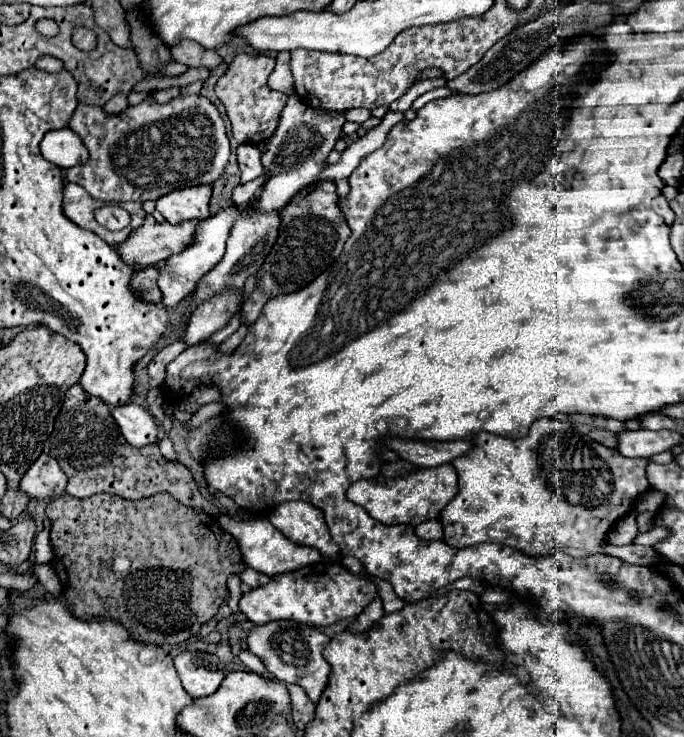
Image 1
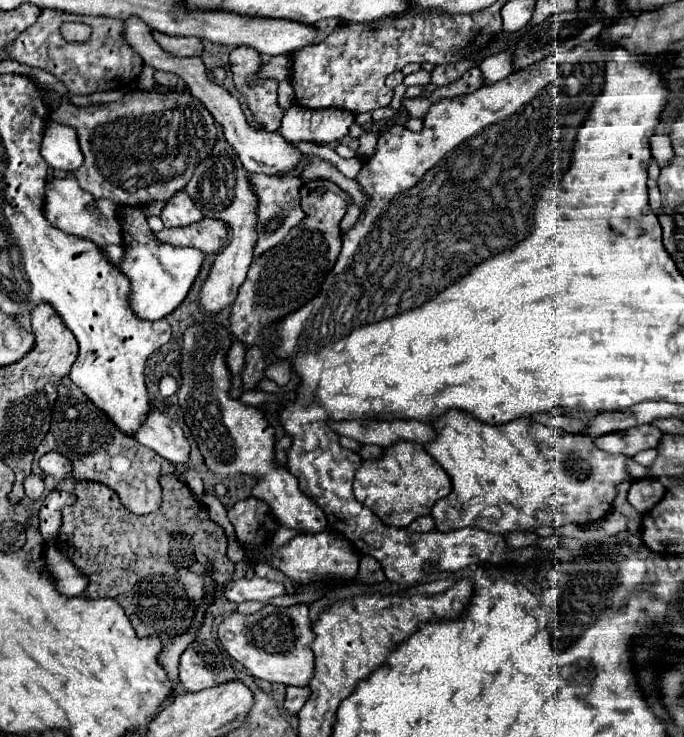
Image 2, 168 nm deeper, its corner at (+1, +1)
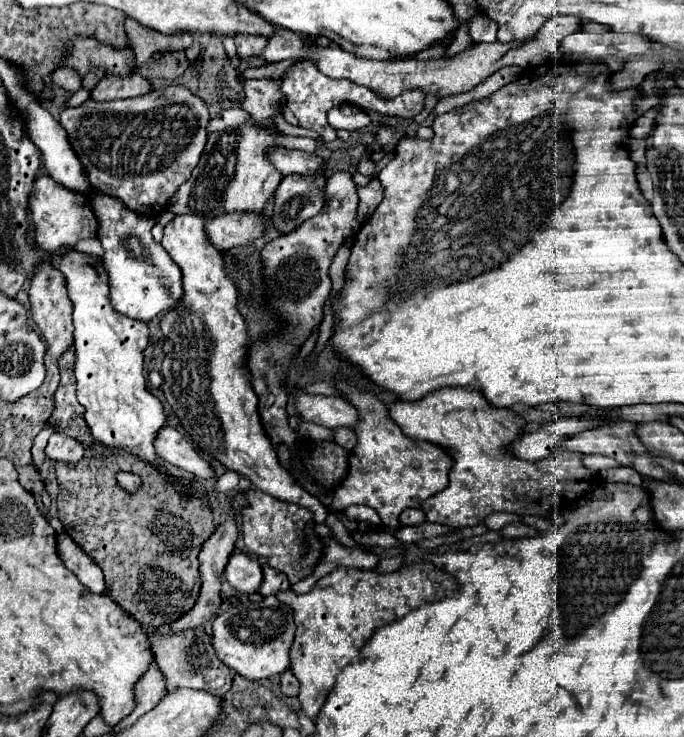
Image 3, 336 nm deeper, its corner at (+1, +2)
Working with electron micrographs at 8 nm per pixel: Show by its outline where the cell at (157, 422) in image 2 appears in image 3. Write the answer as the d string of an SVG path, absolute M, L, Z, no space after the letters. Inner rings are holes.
M162 426L156 434L154 446L156 446L156 454L160 458L164 458L166 462L170 462L182 470L188 470L190 474L194 474L198 478L214 476L214 470L210 468L210 464L198 456L194 446L190 442L186 442L184 436L176 428Z

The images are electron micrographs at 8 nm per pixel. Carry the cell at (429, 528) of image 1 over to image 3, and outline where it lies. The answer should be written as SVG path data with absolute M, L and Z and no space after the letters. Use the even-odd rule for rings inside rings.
M416 508L416 510L406 510L404 514L400 514L400 522L402 522L404 526L420 526L420 524L426 522L426 516L424 516L424 512L422 512L420 508Z

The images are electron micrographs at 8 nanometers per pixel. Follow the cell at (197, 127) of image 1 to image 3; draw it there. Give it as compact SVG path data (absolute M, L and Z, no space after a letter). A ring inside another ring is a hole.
M168 86L142 96L110 102L86 100L76 108L64 108L60 114L60 124L66 128L68 140L84 164L90 188L94 192L114 196L128 208L150 216L160 214L166 208L168 198L178 190L180 184L190 178L190 172L196 168L206 146L208 122L210 114L206 102L192 94L186 86Z

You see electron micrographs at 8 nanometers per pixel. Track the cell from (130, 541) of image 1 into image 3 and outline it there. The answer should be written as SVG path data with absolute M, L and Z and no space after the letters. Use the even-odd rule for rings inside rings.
M126 452L104 458L82 458L76 464L56 462L54 468L60 484L58 518L64 526L64 532L102 568L110 598L116 600L144 628L154 630L168 628L188 610L192 610L200 592L196 556L204 540L216 532L216 524L208 502L204 498L180 494L172 484L166 484L162 472L156 470L156 466ZM118 470L140 474L142 488L136 494L128 494L126 490L122 490L114 478Z

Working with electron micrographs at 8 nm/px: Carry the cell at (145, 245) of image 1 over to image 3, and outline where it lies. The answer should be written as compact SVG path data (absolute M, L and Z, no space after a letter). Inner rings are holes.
M224 214L204 224L204 232L220 252L242 246L264 232L264 218L254 214Z

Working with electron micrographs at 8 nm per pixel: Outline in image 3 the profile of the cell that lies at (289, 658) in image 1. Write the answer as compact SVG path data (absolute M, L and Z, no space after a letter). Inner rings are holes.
M276 596L260 602L242 602L212 622L212 646L218 658L248 680L264 680L284 674L290 668L290 648L296 634L294 612L288 604L280 604Z

